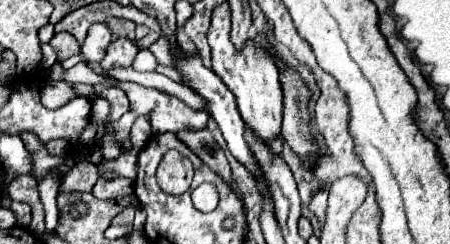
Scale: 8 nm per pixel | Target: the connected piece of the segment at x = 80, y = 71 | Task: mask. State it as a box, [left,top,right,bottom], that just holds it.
[49,62,101,86]

